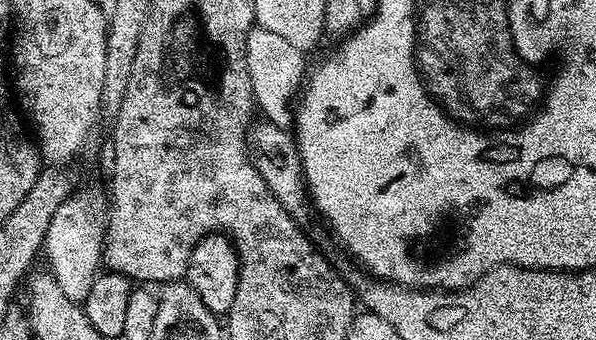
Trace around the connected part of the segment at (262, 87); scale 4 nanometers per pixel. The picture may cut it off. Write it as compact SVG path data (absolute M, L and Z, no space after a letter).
M255 27L248 35L246 69L250 73L250 82L257 108L271 121L269 123L271 126L286 127L289 121L291 124L292 101L290 105L290 96L294 92L294 96L299 92L308 73L306 61L302 57L305 57L303 50L292 47L292 43L288 43L288 39L284 39L281 35L272 35L272 31Z

